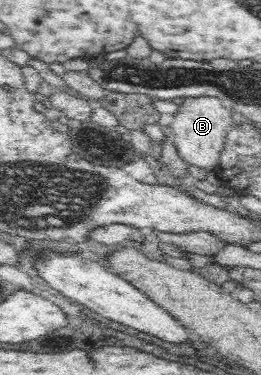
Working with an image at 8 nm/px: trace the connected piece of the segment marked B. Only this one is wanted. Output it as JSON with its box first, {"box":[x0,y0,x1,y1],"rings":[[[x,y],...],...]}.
{"box":[171,96,234,173],"rings":[[[212,96],[188,97],[179,105],[171,122],[172,139],[178,156],[189,164],[209,173],[218,171],[219,158],[226,140],[226,134],[234,125],[231,119],[232,109],[225,108],[220,99]]]}

